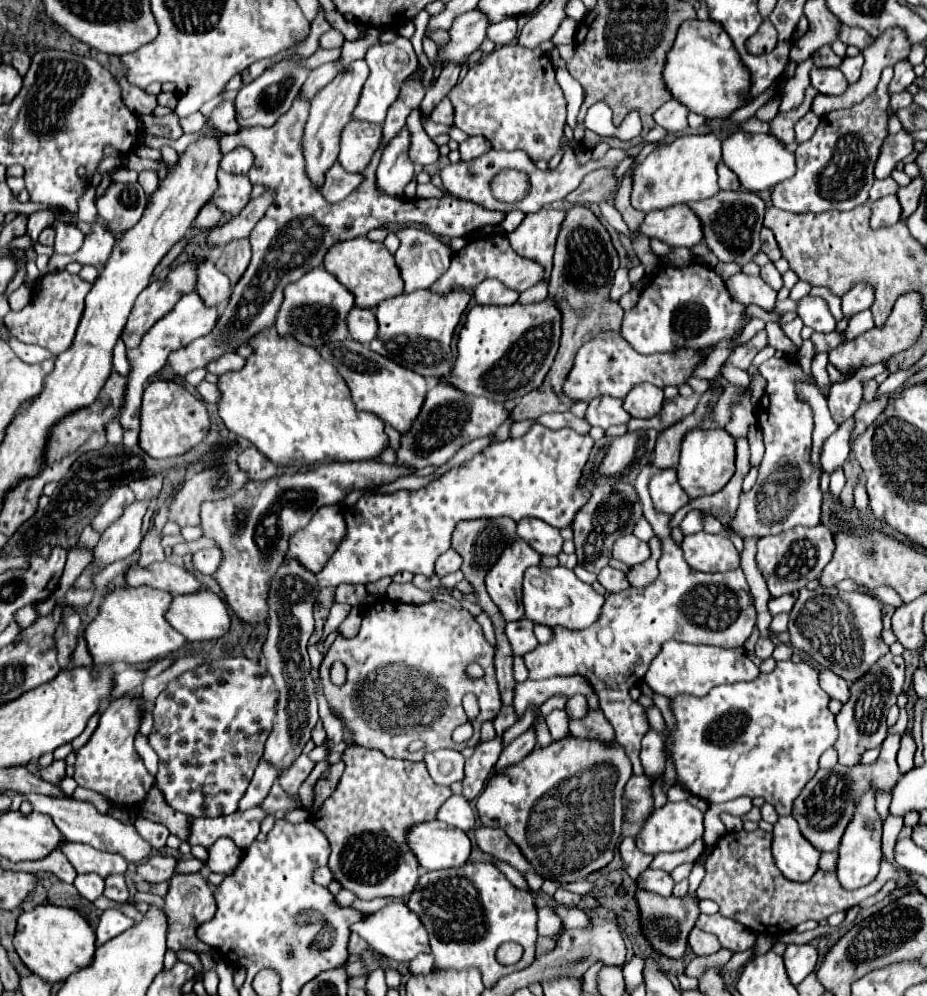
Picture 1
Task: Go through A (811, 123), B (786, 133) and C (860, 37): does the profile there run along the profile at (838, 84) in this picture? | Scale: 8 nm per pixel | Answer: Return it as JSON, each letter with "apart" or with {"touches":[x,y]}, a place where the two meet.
{"A":"apart","B":{"touches":[814,88]},"C":"apart"}

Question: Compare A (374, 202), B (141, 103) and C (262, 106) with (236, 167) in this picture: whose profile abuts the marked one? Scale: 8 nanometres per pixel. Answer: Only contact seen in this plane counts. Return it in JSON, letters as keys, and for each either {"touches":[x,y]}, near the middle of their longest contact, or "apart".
{"A":{"touches":[248,150]},"B":"apart","C":"apart"}

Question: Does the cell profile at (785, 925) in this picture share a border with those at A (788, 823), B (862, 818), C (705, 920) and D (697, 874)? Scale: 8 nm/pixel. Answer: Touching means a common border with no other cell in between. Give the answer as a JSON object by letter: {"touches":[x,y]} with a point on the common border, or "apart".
{"A":{"touches":[781,871]},"B":{"touches":[860,887]},"C":{"touches":[738,923]},"D":{"touches":[702,879]}}

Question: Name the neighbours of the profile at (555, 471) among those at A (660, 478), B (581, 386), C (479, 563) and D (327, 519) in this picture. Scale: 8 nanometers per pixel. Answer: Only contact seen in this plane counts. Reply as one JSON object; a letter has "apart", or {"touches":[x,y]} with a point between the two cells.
{"A":"apart","B":"apart","C":{"touches":[479,518]},"D":{"touches":[340,543]}}

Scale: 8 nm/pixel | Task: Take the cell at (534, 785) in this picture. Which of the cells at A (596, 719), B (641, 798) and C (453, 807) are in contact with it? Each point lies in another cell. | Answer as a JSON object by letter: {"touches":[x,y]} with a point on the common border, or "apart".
{"A":{"touches":[590,737]},"B":{"touches":[623,797]},"C":{"touches":[475,810]}}

